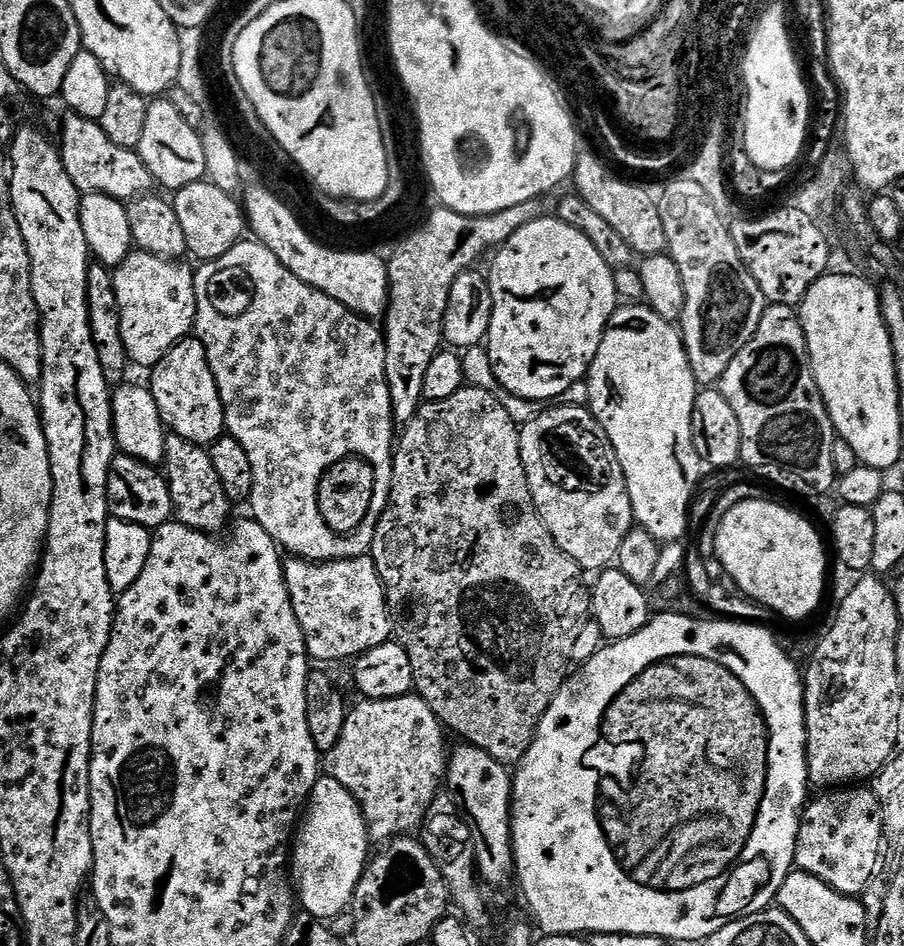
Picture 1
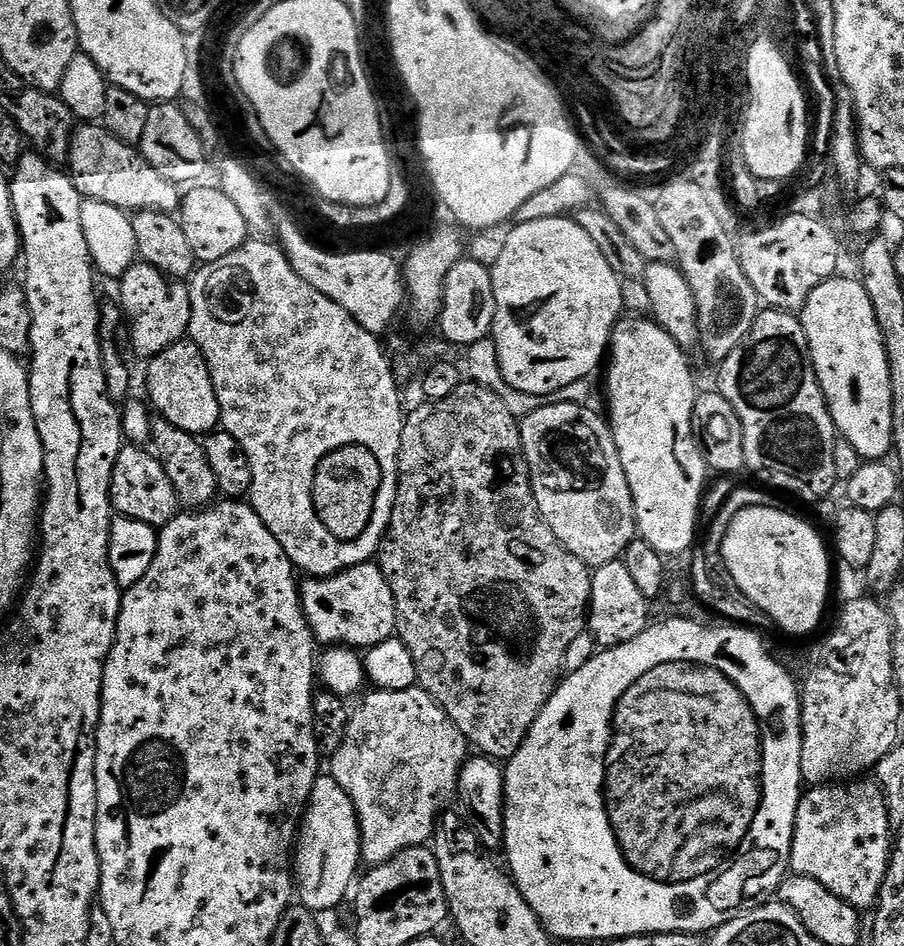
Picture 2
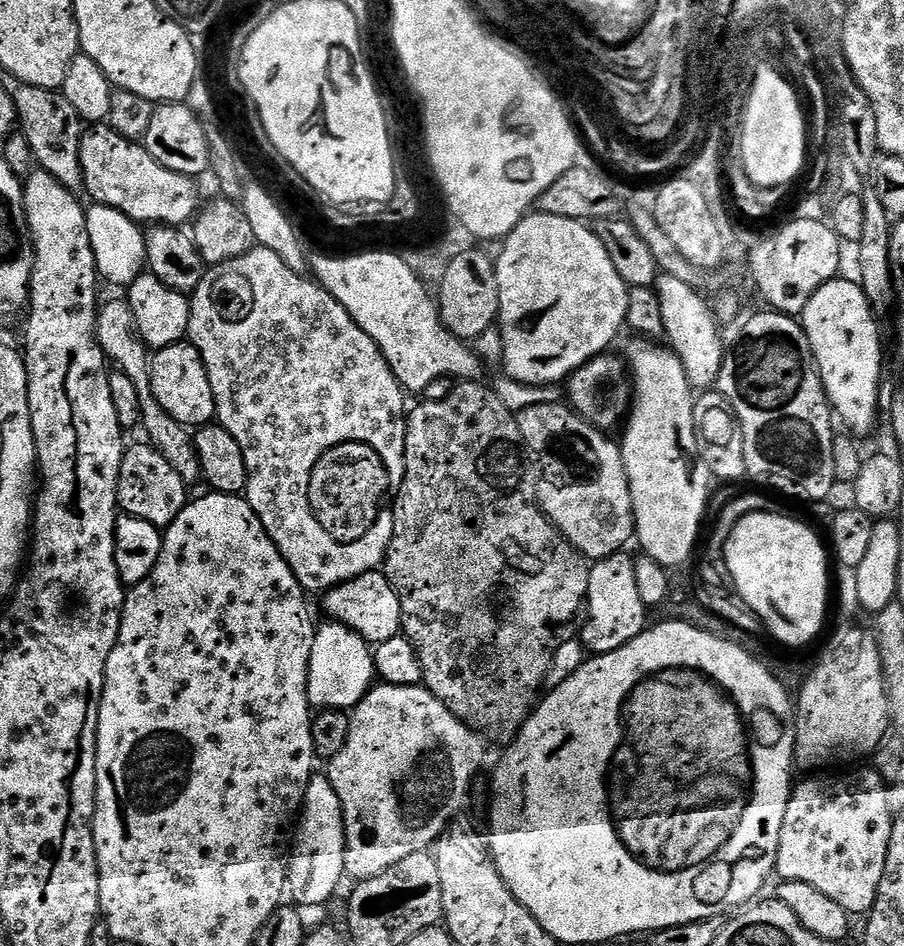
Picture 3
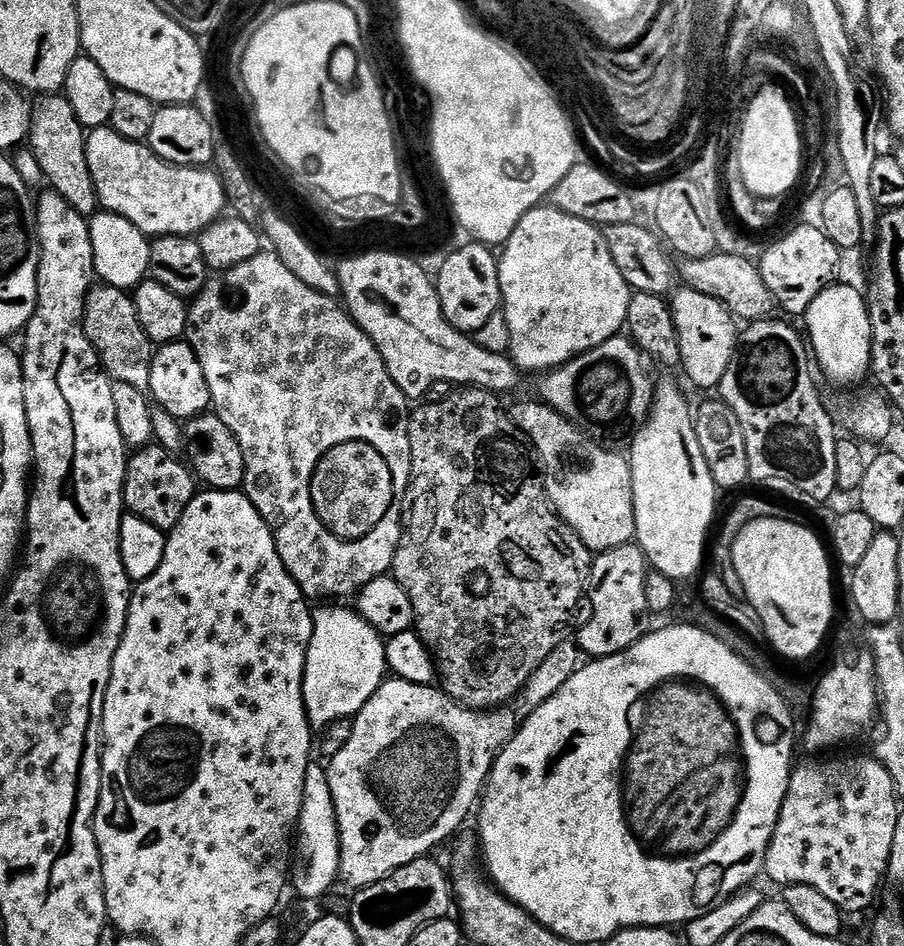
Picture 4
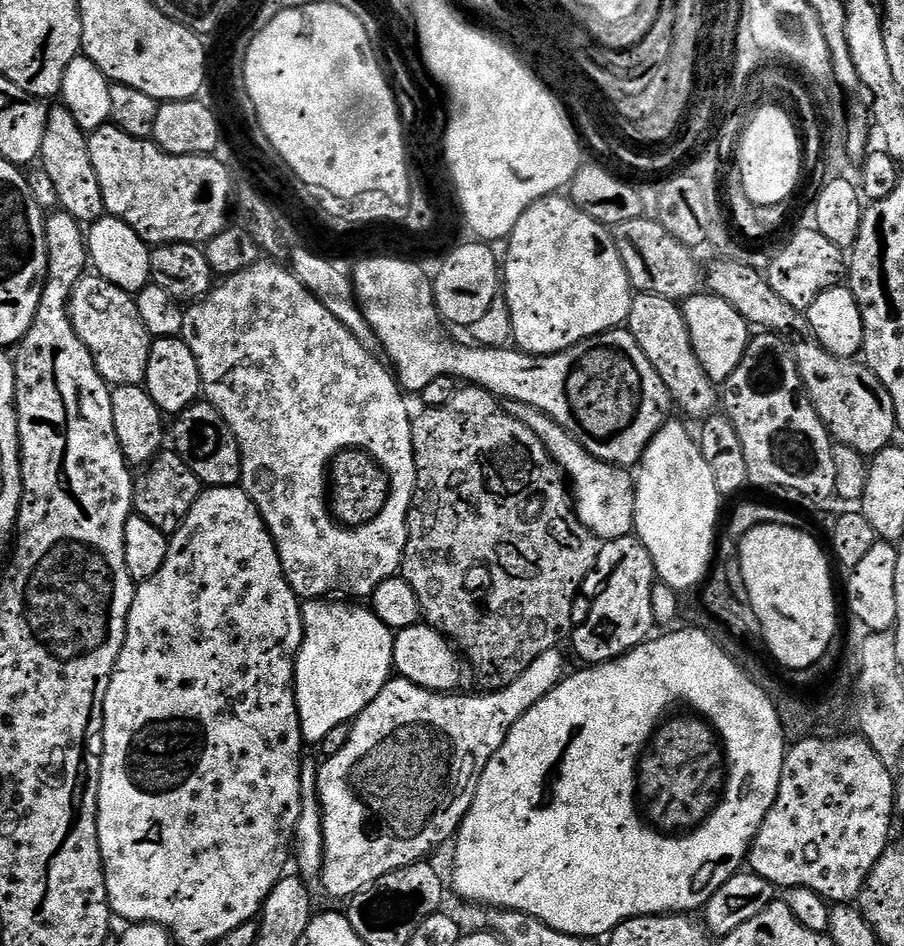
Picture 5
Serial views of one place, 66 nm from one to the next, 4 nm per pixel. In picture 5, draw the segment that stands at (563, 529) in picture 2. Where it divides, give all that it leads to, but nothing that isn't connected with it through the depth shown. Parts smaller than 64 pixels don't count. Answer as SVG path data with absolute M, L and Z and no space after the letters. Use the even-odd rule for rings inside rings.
M504 400L504 412L517 418L538 434L548 453L554 458L565 477L569 480L573 505L579 520L601 541L631 535L635 531L636 486L635 477L619 465L606 463L590 455L564 428L553 419L524 402Z

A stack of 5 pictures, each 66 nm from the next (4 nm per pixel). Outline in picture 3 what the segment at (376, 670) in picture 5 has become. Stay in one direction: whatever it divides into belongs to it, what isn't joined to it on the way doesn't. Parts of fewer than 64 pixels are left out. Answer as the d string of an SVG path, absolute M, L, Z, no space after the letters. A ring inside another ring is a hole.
M324 622L317 627L314 650L310 650L308 667L308 703L313 709L338 708L351 710L373 687L376 662L368 641L345 624Z

